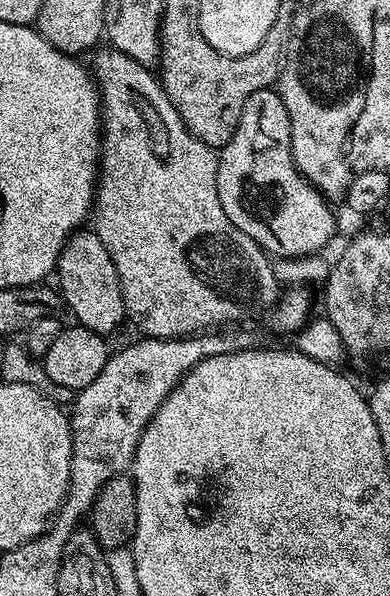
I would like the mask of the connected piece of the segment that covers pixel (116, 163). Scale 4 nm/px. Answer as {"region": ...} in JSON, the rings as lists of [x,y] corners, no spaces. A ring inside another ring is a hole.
{"region":[[[113,48],[99,49],[93,55],[92,77],[98,83],[102,100],[102,133],[100,135],[100,169],[98,185],[94,191],[94,209],[92,211],[92,229],[98,239],[108,248],[108,256],[112,256],[112,264],[116,264],[116,272],[120,276],[120,288],[124,296],[126,318],[139,331],[139,335],[147,338],[185,338],[199,332],[209,331],[211,328],[222,328],[227,324],[238,324],[241,318],[250,318],[253,314],[261,315],[269,311],[270,307],[280,297],[280,283],[274,274],[271,259],[266,251],[261,250],[224,212],[224,204],[220,204],[220,192],[216,184],[218,175],[218,154],[215,147],[204,144],[184,124],[180,112],[168,100],[161,81],[156,77],[149,65],[132,60],[124,56],[124,52]]]}

